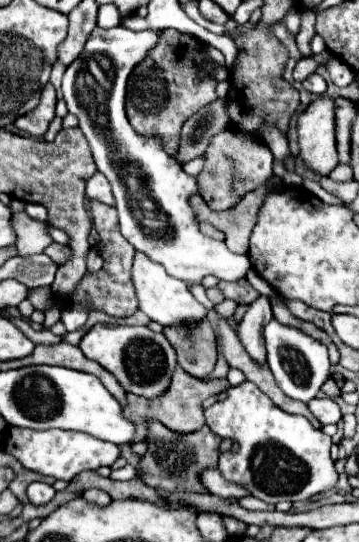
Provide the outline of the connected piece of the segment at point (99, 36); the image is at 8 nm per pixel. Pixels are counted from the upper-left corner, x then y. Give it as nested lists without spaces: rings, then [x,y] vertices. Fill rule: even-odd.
[[[96,27],[86,43],[86,49],[82,55],[66,69],[64,81],[62,81],[62,93],[64,101],[68,105],[68,111],[80,119],[80,129],[84,131],[94,161],[98,165],[98,171],[110,181],[112,193],[116,197],[116,209],[120,215],[120,229],[122,235],[134,245],[136,251],[146,253],[150,259],[164,265],[166,273],[184,281],[184,283],[202,283],[206,275],[216,275],[224,281],[238,281],[246,275],[250,269],[248,255],[232,253],[224,241],[210,239],[198,231],[198,219],[192,213],[192,207],[188,205],[188,197],[198,193],[196,179],[192,175],[186,175],[178,163],[162,149],[160,139],[156,137],[142,137],[132,131],[132,125],[128,123],[124,115],[124,99],[126,99],[126,83],[132,73],[132,69],[142,63],[148,53],[158,45],[162,31],[146,29],[146,31],[130,31],[126,27],[114,27],[114,29],[100,29]],[[122,165],[138,165],[140,173],[148,185],[150,197],[158,203],[158,207],[168,215],[172,233],[164,235],[146,235],[140,221],[134,219],[126,185],[120,177]]]

